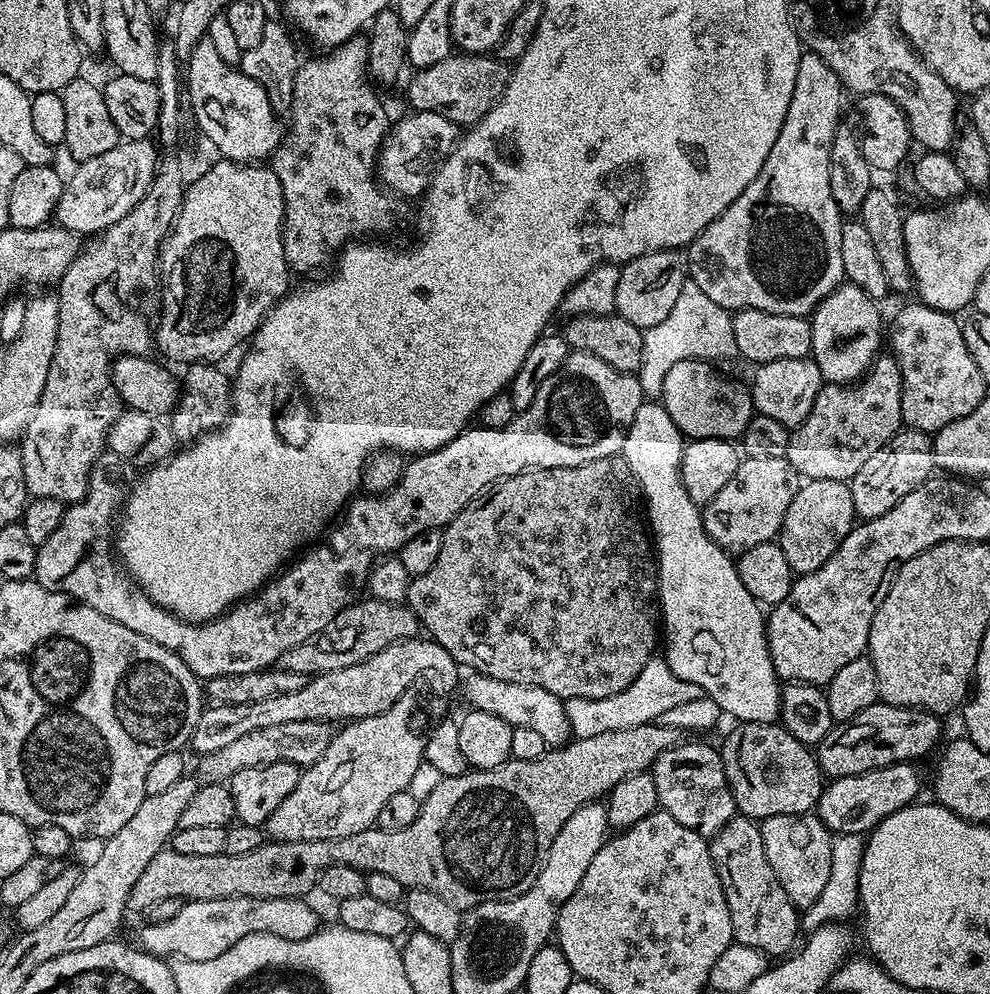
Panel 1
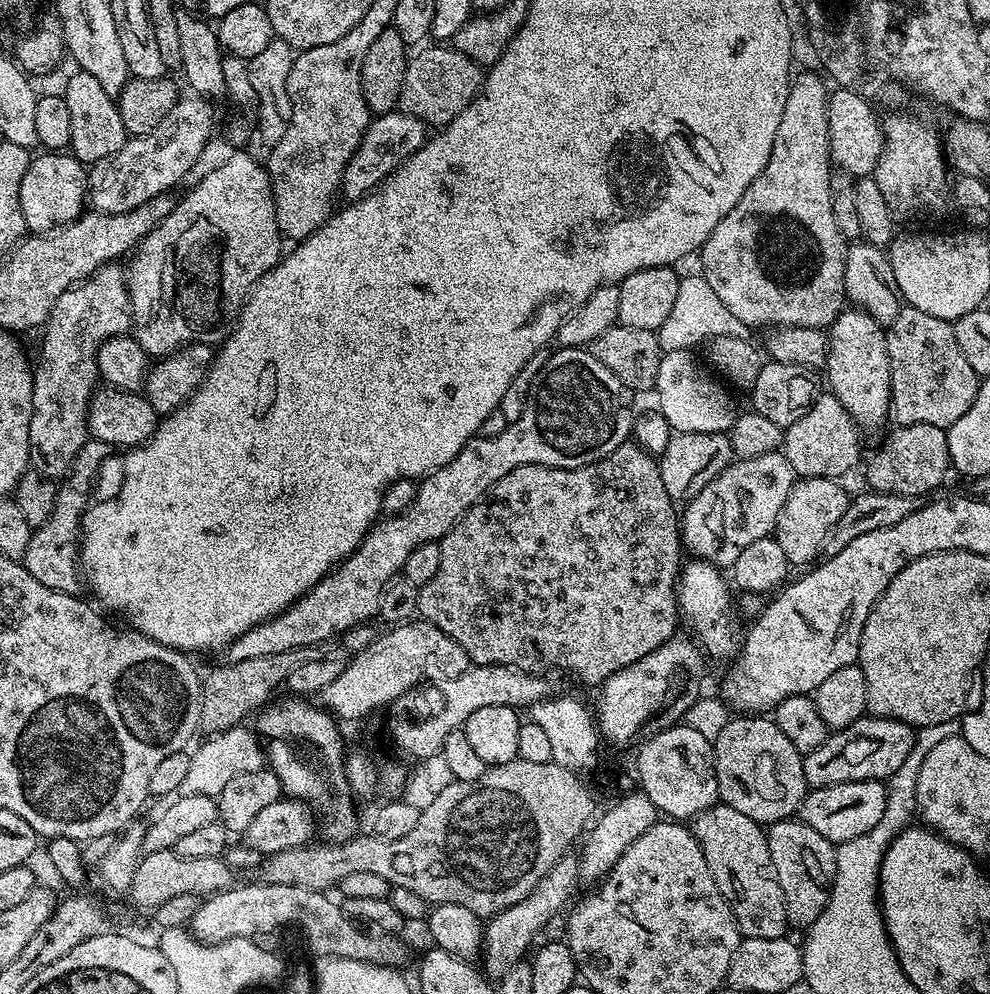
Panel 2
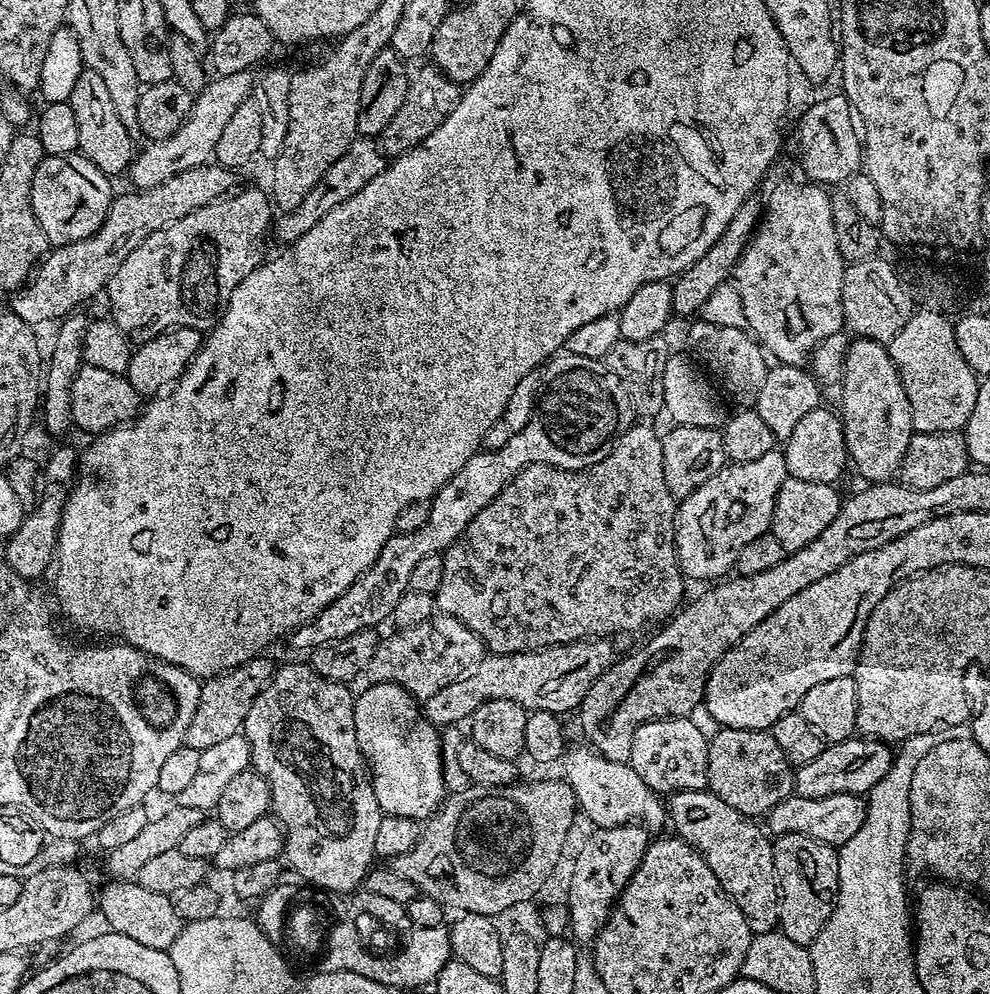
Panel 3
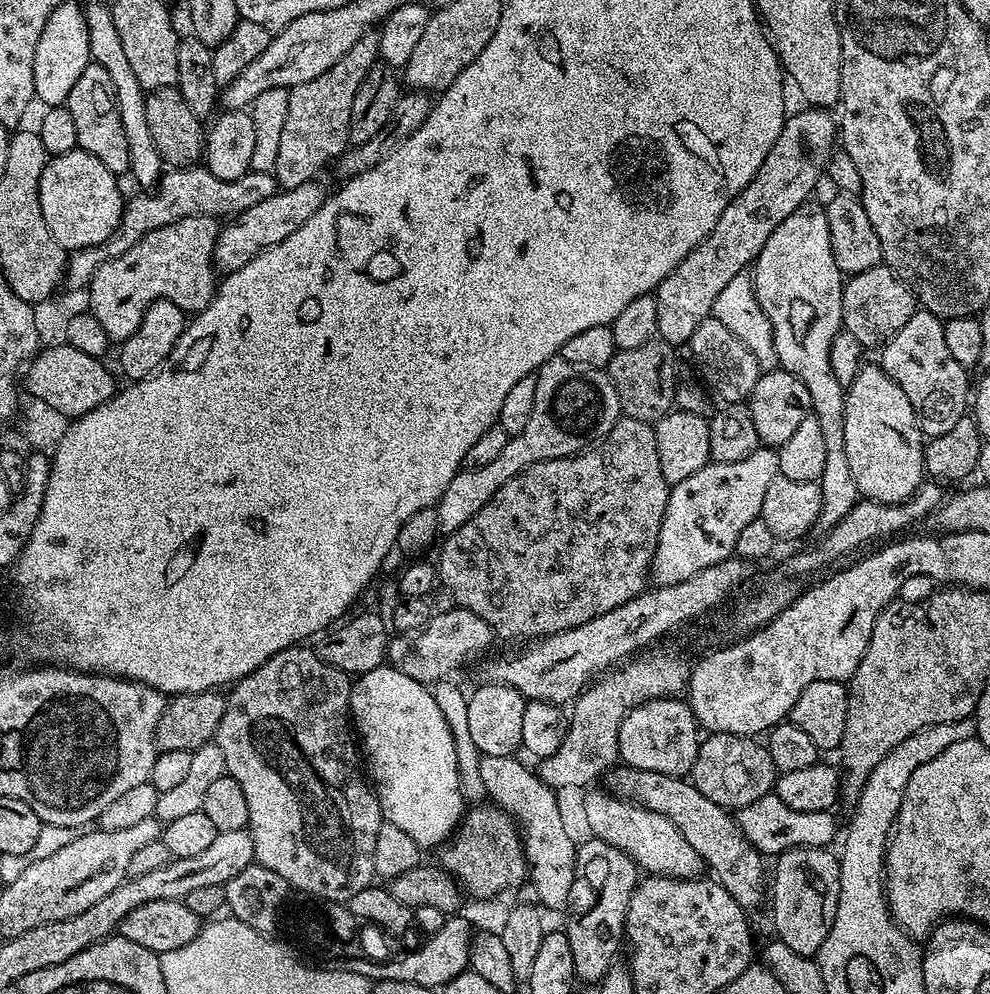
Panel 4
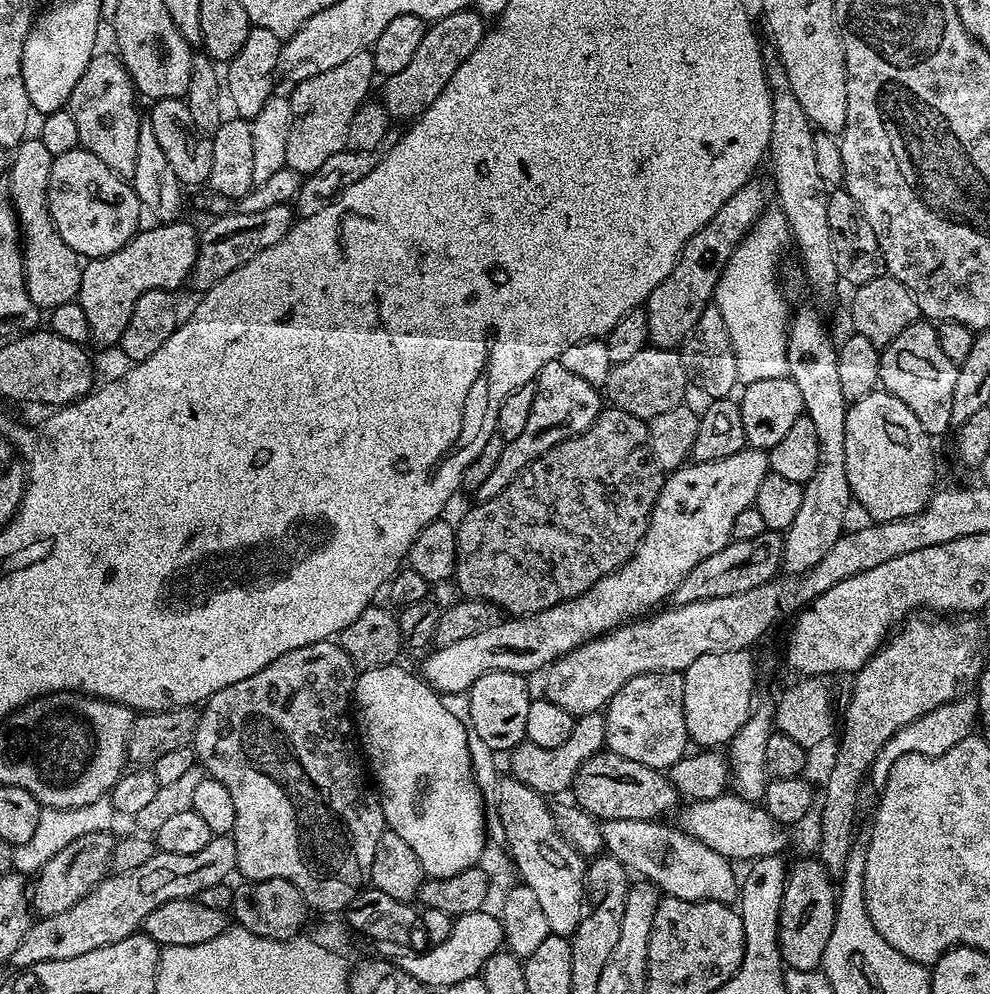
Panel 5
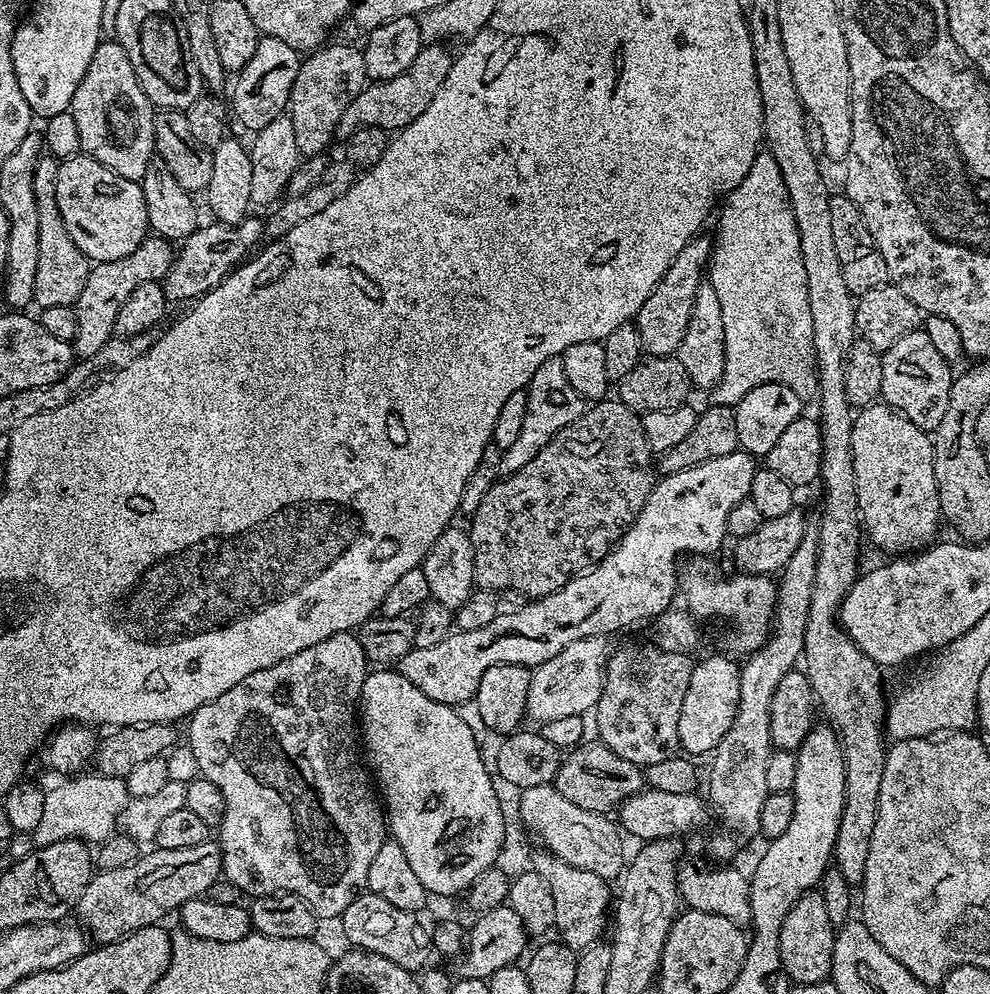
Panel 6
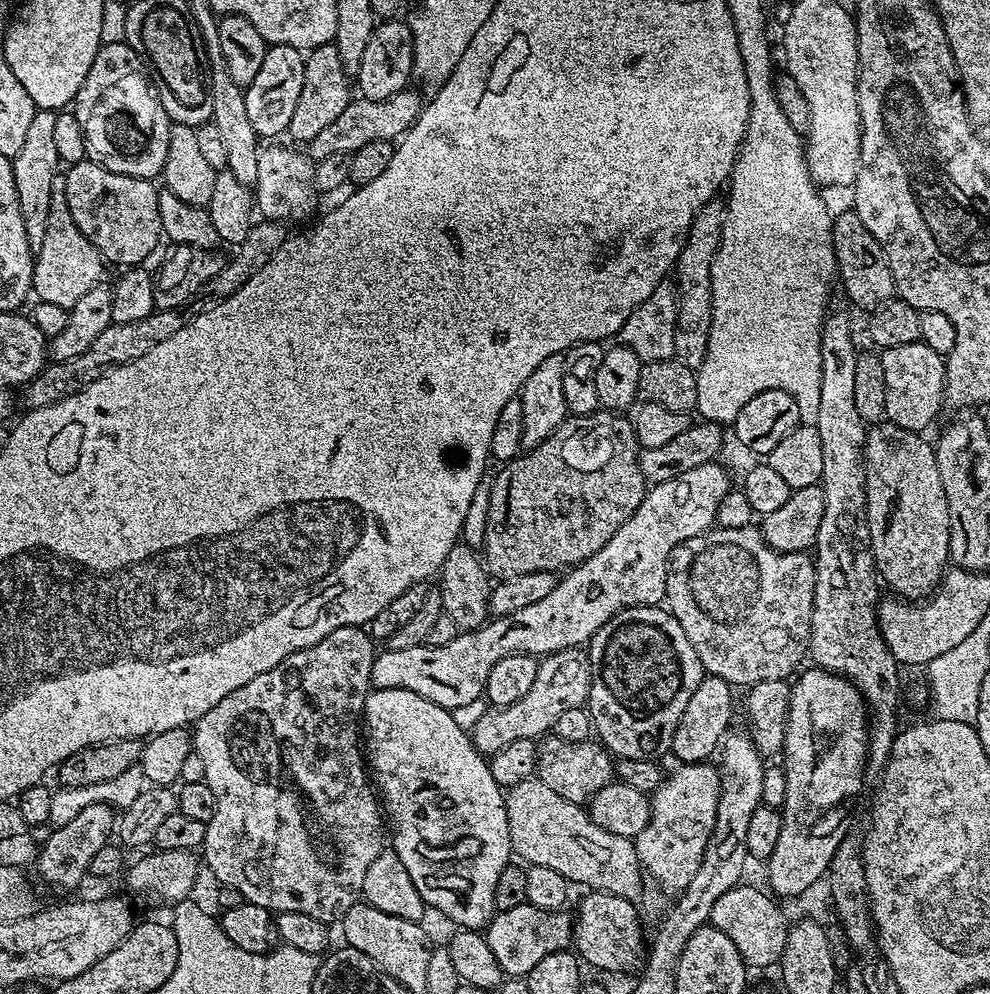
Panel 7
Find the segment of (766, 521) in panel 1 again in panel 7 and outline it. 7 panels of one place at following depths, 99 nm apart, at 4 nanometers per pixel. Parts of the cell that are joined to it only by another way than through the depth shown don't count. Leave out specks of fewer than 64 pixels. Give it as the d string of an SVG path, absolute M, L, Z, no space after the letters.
M720 462L703 464L694 470L686 470L686 474L678 474L678 478L670 478L670 482L653 484L645 491L644 501L638 506L634 515L590 558L575 565L534 606L526 606L523 610L514 610L514 614L506 614L489 619L487 623L472 631L461 631L449 644L429 646L427 643L414 646L412 649L392 649L377 651L372 663L373 689L393 688L394 690L410 690L430 702L446 709L467 706L468 703L481 699L485 695L484 687L490 678L490 670L494 670L494 662L507 656L534 656L543 658L553 652L561 652L563 648L579 648L587 645L592 635L614 614L623 608L634 608L637 604L659 605L666 597L666 578L668 577L668 559L673 548L677 548L684 540L700 536L716 524L718 502L726 498L730 490L728 472Z

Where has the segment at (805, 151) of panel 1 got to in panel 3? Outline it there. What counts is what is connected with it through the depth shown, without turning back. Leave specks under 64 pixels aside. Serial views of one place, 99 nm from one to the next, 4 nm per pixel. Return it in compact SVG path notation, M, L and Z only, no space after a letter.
M800 178L778 181L768 201L762 204L756 231L736 262L736 296L747 331L759 341L773 361L782 364L803 365L814 345L844 328L842 278L846 262L838 250L838 238L834 238L831 201L829 189L815 182L805 182Z

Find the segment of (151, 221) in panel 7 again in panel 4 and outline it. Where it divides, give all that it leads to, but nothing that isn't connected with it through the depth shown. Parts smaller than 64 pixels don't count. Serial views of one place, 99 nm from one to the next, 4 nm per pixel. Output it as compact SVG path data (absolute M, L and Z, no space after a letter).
M82 151L67 152L49 159L48 165L42 170L40 183L40 201L42 202L42 218L46 218L46 226L50 226L50 234L58 238L58 242L66 250L89 248L105 244L114 234L118 222L124 213L125 193L120 193L117 173L106 170L98 158Z

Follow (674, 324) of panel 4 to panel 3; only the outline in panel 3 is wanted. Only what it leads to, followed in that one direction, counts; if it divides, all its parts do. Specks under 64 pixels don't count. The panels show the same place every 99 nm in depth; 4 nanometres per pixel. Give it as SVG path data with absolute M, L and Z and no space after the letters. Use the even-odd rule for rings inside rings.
M842 94L816 100L800 116L792 140L800 155L803 179L821 186L840 186L862 168L862 140L854 127L854 113ZM752 202L741 204L739 210L734 214L730 226L726 226L724 233L718 238L718 242L714 242L714 246L710 246L710 250L706 250L706 254L702 254L702 258L698 258L698 262L685 268L679 276L671 281L672 311L677 317L695 317L703 309L706 298L716 292L720 284L729 279L730 273L736 267L738 258L751 240L752 233L756 231L756 225L761 215L761 209L757 205L755 208Z

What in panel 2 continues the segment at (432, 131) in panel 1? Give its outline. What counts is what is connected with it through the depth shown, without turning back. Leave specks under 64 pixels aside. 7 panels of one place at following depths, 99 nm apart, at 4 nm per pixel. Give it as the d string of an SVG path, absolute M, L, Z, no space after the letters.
M393 110L377 115L375 119L368 125L368 129L364 131L364 140L358 146L358 150L350 158L350 162L344 171L344 179L340 182L340 192L345 201L351 202L354 200L361 200L362 197L367 196L370 192L375 192L384 179L395 170L400 164L405 164L412 155L422 147L426 139L426 126L417 118L399 110Z

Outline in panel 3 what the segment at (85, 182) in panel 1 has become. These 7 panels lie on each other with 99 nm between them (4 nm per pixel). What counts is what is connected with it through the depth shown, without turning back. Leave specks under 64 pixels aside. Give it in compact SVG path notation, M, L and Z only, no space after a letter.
M246 70L233 74L218 74L209 79L208 84L195 95L191 110L182 126L170 138L149 141L141 151L137 151L128 169L128 177L135 183L133 185L137 189L156 186L182 170L207 163L213 157L219 135L226 123L230 122L234 110L249 99L254 82L252 75L250 70Z

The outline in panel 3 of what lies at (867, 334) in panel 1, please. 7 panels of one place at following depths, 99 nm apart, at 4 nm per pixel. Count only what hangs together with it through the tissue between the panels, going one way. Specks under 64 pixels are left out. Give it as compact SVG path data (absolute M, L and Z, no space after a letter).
M853 339L848 345L838 391L838 415L844 425L844 441L851 467L856 467L864 482L891 481L900 471L914 429L906 390L887 347L876 340Z

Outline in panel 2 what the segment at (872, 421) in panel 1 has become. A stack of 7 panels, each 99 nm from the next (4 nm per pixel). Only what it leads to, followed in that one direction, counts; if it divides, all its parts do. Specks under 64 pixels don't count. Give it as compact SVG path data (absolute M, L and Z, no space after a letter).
M821 394L817 400L788 428L784 429L782 455L790 462L797 477L827 476L844 478L844 475L860 460L861 429L856 427L842 402L831 394Z

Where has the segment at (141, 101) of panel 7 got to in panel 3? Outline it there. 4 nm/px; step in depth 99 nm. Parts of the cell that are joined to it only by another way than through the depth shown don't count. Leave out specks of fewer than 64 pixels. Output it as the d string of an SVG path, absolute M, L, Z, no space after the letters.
M85 68L82 74L78 74L78 82L74 82L74 94L70 94L68 105L74 110L74 118L78 118L79 155L94 162L94 166L110 178L116 178L119 172L125 173L134 157L134 136L126 130L126 126L122 126L122 118L118 118L118 110L114 110L110 93L94 70Z

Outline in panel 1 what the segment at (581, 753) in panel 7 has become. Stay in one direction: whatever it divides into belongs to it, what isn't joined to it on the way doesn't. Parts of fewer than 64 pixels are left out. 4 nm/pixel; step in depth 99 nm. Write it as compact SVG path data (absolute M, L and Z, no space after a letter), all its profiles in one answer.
M741 814L733 816L721 832L711 837L708 853L716 864L722 894L726 894L732 912L730 922L735 943L750 946L769 958L791 953L797 947L796 931L801 931L802 920L766 858L759 823Z

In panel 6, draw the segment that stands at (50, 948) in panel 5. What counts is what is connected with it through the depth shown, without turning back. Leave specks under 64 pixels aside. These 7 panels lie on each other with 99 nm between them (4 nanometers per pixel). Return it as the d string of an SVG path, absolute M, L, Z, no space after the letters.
M219 843L189 846L186 850L156 848L122 870L97 871L80 895L78 920L97 945L112 944L140 928L159 925L163 916L173 915L186 902L201 899L221 876Z

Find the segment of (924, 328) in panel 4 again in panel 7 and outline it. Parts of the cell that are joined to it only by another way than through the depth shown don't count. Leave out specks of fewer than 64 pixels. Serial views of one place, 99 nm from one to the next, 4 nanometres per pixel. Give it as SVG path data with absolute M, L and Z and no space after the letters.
M911 344L910 346L894 346L883 349L879 353L882 371L886 374L886 410L884 420L894 426L902 426L902 430L927 433L927 428L936 420L940 408L944 404L944 362L945 357L934 354L930 346Z

